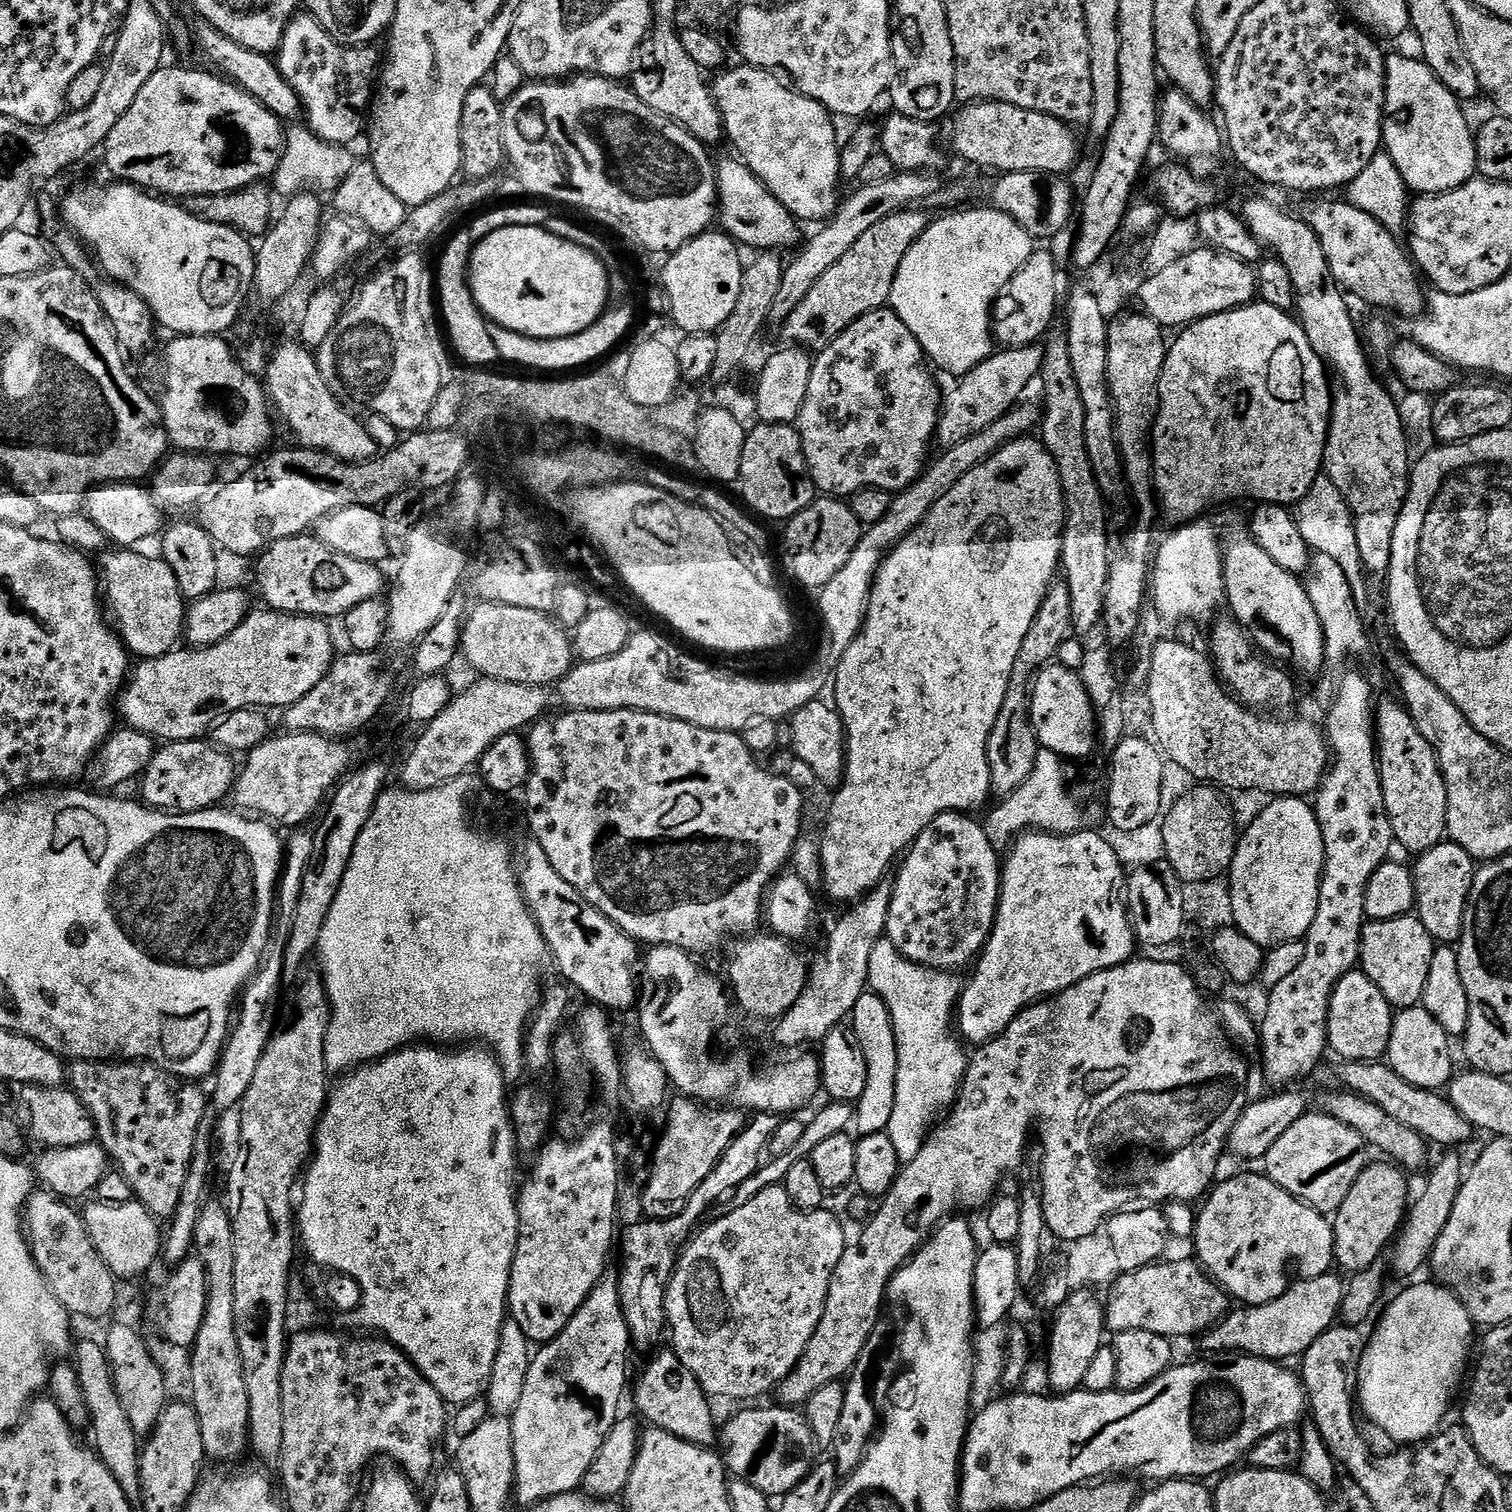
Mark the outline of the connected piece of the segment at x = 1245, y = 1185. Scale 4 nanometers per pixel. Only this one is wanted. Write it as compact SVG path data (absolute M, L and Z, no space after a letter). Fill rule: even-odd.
M1259 1174L1260 1176L1236 1176L1233 1180L1228 1180L1225 1184L1217 1183L1211 1189L1210 1195L1203 1201L1204 1209L1198 1212L1196 1216L1196 1230L1194 1235L1194 1243L1196 1242L1195 1259L1206 1269L1209 1276L1221 1285L1229 1297L1236 1296L1241 1305L1257 1305L1270 1302L1274 1298L1278 1298L1282 1294L1286 1294L1288 1287L1297 1280L1309 1280L1310 1278L1318 1278L1325 1275L1329 1271L1328 1267L1333 1267L1334 1257L1336 1254L1336 1242L1332 1233L1332 1224L1329 1217L1323 1212L1319 1212L1317 1208L1312 1208L1308 1204L1304 1204L1297 1198L1292 1196L1286 1190L1282 1190L1272 1180L1269 1180L1267 1175Z

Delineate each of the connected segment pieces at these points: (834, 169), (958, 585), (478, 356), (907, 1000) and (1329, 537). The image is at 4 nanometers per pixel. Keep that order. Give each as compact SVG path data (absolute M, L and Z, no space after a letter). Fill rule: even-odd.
M751 66L739 67L729 72L721 71L716 76L716 84L711 85L724 119L727 139L732 139L748 169L797 221L827 221L842 204L841 145L836 144L832 113L803 96L771 71Z
M1034 438L1018 439L1005 445L965 474L953 488L946 490L946 494L942 494L942 498L934 502L919 526L888 552L872 581L864 627L834 671L834 707L841 716L846 737L844 778L843 783L835 789L833 808L827 812L828 825L824 828L824 836L822 834L819 845L821 866L824 868L823 887L836 900L863 900L872 889L881 887L883 880L880 879L887 874L888 867L897 863L901 853L911 848L922 830L926 830L926 826L934 822L934 818L944 812L971 813L971 808L982 807L990 797L992 779L988 765L988 739L1002 710L1018 650L1022 650L1022 642L1026 642L1026 634L1030 634L1030 626L1034 626L1034 618L1046 598L1048 585L1057 579L1062 568L1066 513L1063 483L1054 458L1039 439L1032 439Z
M464 228L452 236L452 241L444 248L440 256L440 269L434 272L434 287L438 297L438 315L442 321L443 331L446 333L447 343L473 369L484 370L490 364L501 359L494 339L490 336L490 321L472 293L470 283L470 269L472 266L472 251L478 243L478 235L472 228Z
M886 938L877 942L870 956L867 987L879 995L889 1008L894 1034L897 1038L897 1098L893 1118L888 1124L886 1133L893 1140L900 1162L907 1162L918 1157L918 1152L922 1150L925 1141L930 1136L927 1128L935 1122L936 1115L947 1104L948 1107L955 1105L964 1083L964 1075L968 1073L969 1053L964 1053L965 1045L961 1037L954 1034L954 1013L957 1011L962 993L962 980L960 982L956 976L959 975L910 962L907 956Z
M1327 478L1316 480L1312 489L1305 494L1304 499L1295 505L1294 517L1298 531L1309 549L1313 553L1334 558L1334 561L1342 566L1343 573L1349 579L1353 594L1357 598L1363 598L1367 594L1368 588L1364 585L1366 571L1358 550L1355 522L1351 509L1342 494L1339 493L1338 487L1334 486L1334 482Z

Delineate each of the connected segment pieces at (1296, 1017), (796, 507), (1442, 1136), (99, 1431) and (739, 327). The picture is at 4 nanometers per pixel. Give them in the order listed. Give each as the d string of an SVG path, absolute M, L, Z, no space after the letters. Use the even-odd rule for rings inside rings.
M1331 728L1326 732L1330 749L1331 764L1328 773L1320 782L1314 796L1316 817L1322 826L1322 836L1326 846L1324 877L1320 883L1318 914L1303 941L1304 957L1272 988L1268 996L1268 1009L1264 1021L1258 1024L1259 1035L1264 1046L1264 1072L1276 1086L1288 1086L1291 1080L1304 1080L1320 1064L1328 1047L1328 1011L1332 991L1337 982L1353 971L1360 962L1360 939L1364 933L1366 917L1366 886L1370 878L1391 856L1394 837L1390 818L1386 814L1382 782L1380 781L1380 758L1378 740L1374 736L1368 740L1368 728Z
M760 422L747 433L741 456L739 486L744 495L743 503L757 517L765 516L768 520L787 522L812 504L818 496L818 489L812 481L808 458L804 455L804 443L793 425Z
M1343 1061L1338 1064L1336 1074L1347 1091L1365 1097L1380 1106L1390 1117L1402 1126L1418 1130L1424 1139L1433 1145L1445 1144L1445 1149L1455 1149L1455 1144L1464 1144L1474 1133L1474 1127L1452 1105L1447 1095L1430 1089L1420 1089L1400 1077L1396 1071L1384 1062Z
M84 1340L74 1359L81 1386L84 1388L85 1401L91 1412L92 1426L97 1452L103 1462L116 1476L116 1481L125 1493L135 1496L143 1491L142 1440L136 1427L127 1421L128 1414L116 1386L113 1384L113 1367L108 1363L108 1353L98 1343ZM98 1420L121 1420L121 1422L98 1422ZM140 1439L140 1440L139 1440Z
M768 250L761 253L756 262L750 264L744 272L742 290L739 291L738 303L730 318L717 333L716 358L709 379L718 384L728 381L736 372L741 371L742 364L752 344L761 337L761 330L769 323L770 307L774 304L784 277L785 263L779 253Z

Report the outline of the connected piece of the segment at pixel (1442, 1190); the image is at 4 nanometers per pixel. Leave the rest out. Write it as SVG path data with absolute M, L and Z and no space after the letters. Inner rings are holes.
M1445 1153L1438 1164L1431 1169L1431 1176L1426 1184L1422 1196L1411 1205L1408 1219L1405 1221L1400 1237L1397 1239L1394 1250L1394 1268L1402 1276L1412 1276L1431 1261L1434 1246L1441 1237L1453 1213L1454 1202L1457 1201L1457 1192L1463 1184L1464 1165L1458 1153Z

